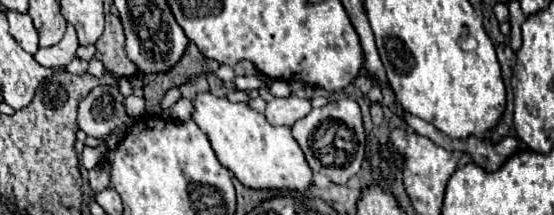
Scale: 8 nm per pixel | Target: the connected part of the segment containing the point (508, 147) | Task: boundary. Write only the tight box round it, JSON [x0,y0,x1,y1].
[405,112,519,170]

